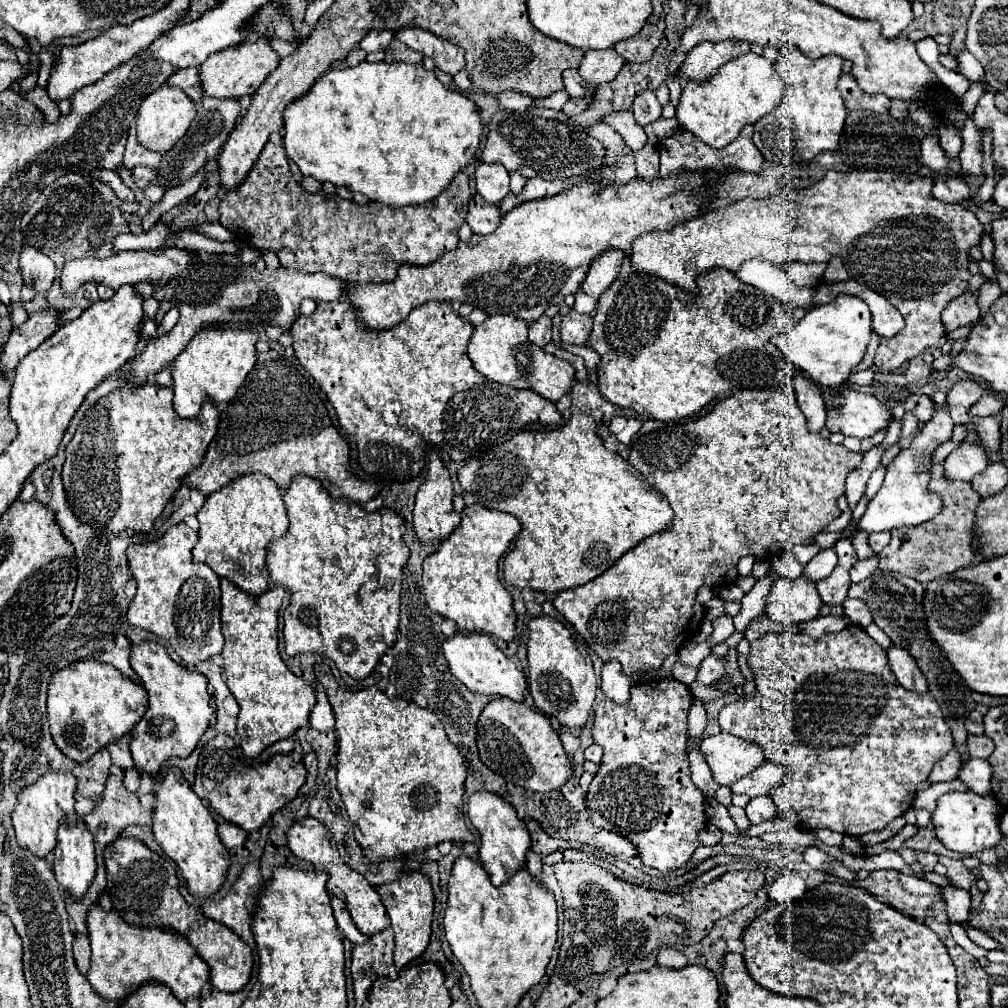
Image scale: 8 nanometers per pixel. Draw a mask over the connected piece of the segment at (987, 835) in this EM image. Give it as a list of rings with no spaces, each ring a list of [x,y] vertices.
[[[974,791],[968,793],[946,793],[938,799],[938,807],[932,813],[932,823],[936,825],[936,837],[952,851],[972,855],[984,849],[998,845],[1000,835],[1000,817],[1004,809],[990,795],[978,795]]]

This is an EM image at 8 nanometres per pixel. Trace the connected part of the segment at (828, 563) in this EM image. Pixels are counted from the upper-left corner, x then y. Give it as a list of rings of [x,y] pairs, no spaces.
[[[822,549],[818,555],[814,555],[806,565],[804,565],[804,577],[808,577],[812,583],[828,577],[832,573],[832,569],[838,563],[837,554],[834,549]]]

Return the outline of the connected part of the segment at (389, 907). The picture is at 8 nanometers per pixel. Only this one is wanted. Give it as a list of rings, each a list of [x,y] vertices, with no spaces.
[[[410,873],[410,875],[404,875],[400,881],[380,885],[378,893],[392,921],[392,931],[396,941],[394,965],[398,971],[402,971],[412,959],[420,957],[426,951],[430,941],[430,925],[432,925],[432,911],[434,911],[434,895],[432,895],[430,879],[422,873]]]

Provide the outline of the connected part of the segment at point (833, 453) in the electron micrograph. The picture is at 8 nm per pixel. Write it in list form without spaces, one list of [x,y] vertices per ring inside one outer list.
[[[788,383],[786,387],[780,389],[744,389],[738,391],[722,401],[718,401],[714,405],[714,411],[710,411],[704,417],[698,419],[688,419],[688,421],[672,421],[672,423],[662,423],[656,419],[648,419],[642,429],[636,433],[636,437],[632,439],[630,445],[630,457],[628,461],[644,475],[644,479],[658,491],[662,491],[668,501],[670,507],[674,509],[674,519],[665,530],[662,530],[644,541],[640,541],[634,549],[630,549],[628,553],[624,553],[608,571],[604,571],[600,577],[588,581],[586,585],[580,585],[576,589],[566,589],[560,595],[554,597],[554,607],[556,611],[584,637],[584,641],[590,645],[590,649],[606,663],[606,661],[620,661],[622,671],[630,677],[634,673],[640,671],[652,671],[658,669],[662,665],[662,661],[670,655],[674,655],[686,641],[690,641],[696,633],[698,627],[704,621],[704,607],[696,601],[698,589],[708,585],[708,587],[720,587],[720,585],[728,585],[734,583],[738,577],[738,569],[736,563],[740,557],[744,555],[754,555],[756,559],[765,559],[767,556],[780,556],[783,551],[788,551],[792,545],[806,545],[810,543],[812,535],[822,531],[826,525],[830,525],[834,519],[838,519],[840,509],[836,507],[836,499],[840,495],[844,495],[844,481],[846,475],[856,469],[862,461],[862,453],[854,453],[850,449],[846,449],[844,445],[832,445],[828,439],[824,439],[822,435],[814,435],[806,429],[806,419],[798,407],[796,401],[796,393],[794,387]]]

